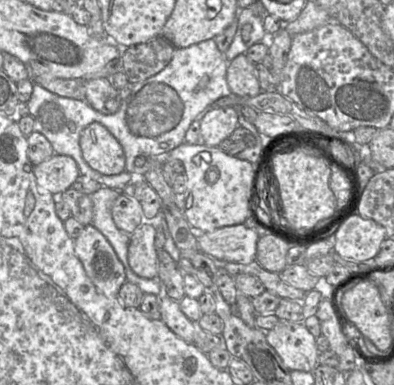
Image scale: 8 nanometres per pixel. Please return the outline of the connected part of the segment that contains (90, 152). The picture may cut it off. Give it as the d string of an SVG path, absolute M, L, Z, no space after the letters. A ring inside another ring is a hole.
M98 122L89 124L80 135L84 161L103 175L117 175L125 171L125 154L117 139Z

